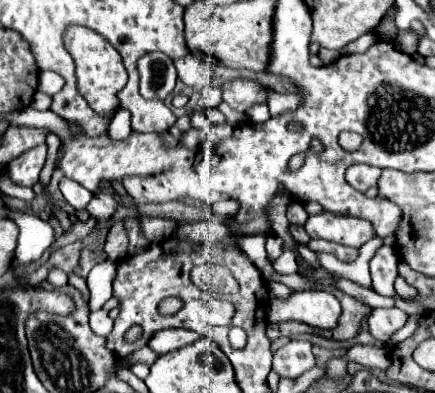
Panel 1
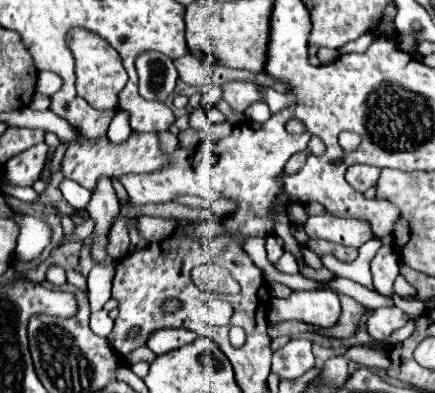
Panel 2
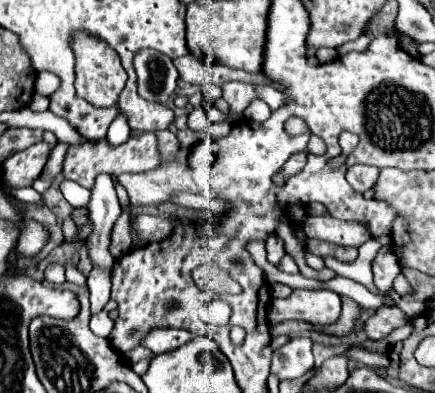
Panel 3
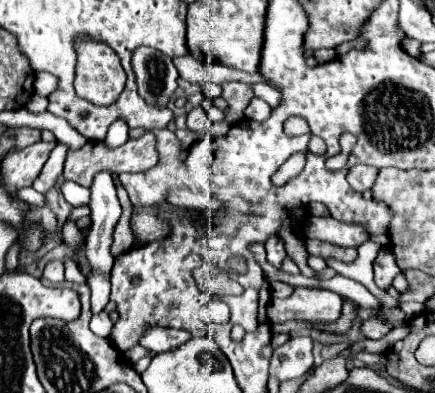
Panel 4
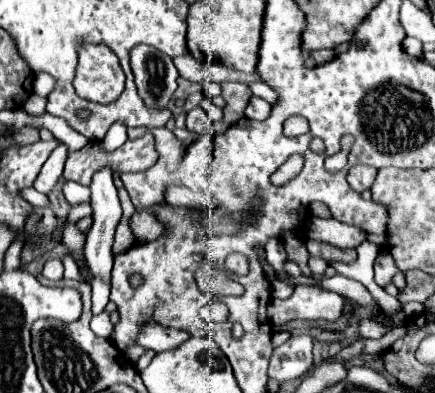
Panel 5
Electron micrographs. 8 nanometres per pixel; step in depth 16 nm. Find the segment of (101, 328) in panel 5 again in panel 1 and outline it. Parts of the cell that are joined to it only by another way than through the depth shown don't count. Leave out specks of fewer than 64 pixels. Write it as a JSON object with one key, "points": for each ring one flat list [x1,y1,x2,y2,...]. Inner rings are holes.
{"points":[[96,310,90,312,90,328,98,334,98,336,108,336,112,330,112,318,108,316,108,310]]}

